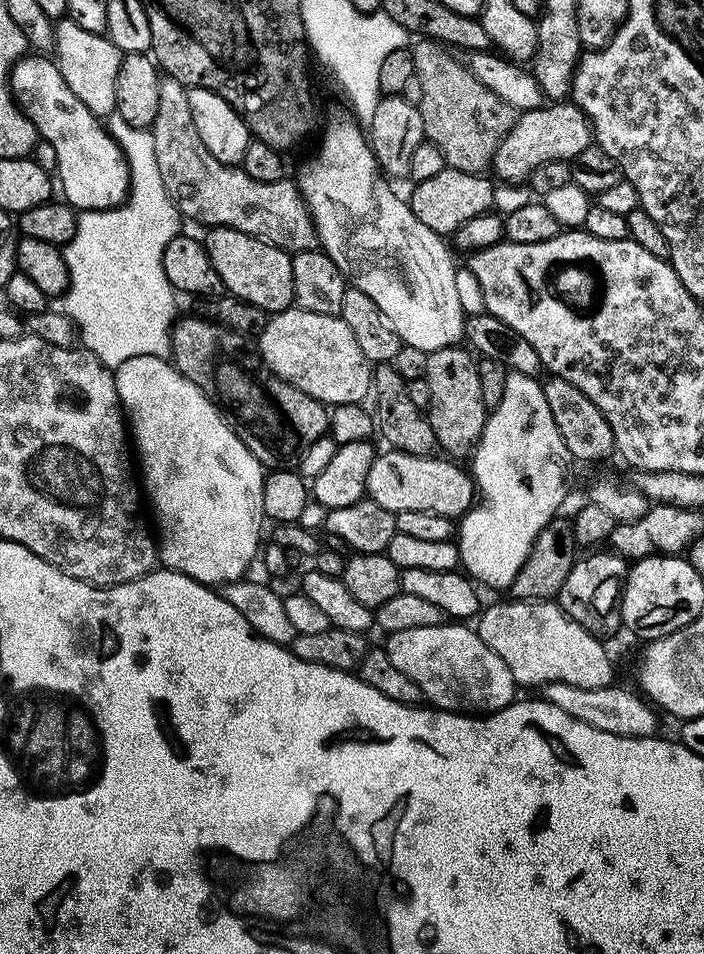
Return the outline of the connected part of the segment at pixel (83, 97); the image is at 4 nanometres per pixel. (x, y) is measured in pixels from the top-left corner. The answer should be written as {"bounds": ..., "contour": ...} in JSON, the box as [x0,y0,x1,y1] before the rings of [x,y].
{"bounds":[54,18,122,118],"contour":[[[67,18],[55,21],[56,46],[54,49],[54,63],[60,69],[66,86],[98,118],[107,118],[116,111],[117,87],[115,80],[118,78],[122,53],[107,35],[90,30],[82,30],[78,22]]]}

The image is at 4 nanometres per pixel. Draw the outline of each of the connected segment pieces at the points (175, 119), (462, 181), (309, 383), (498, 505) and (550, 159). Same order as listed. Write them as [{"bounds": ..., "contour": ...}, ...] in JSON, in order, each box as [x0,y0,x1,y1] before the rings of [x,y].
[{"bounds":[150,78,318,254],"contour":[[[171,78],[161,79],[158,86],[158,110],[157,116],[154,118],[150,127],[152,137],[154,138],[154,158],[158,158],[158,171],[162,173],[162,182],[166,186],[166,190],[170,194],[170,198],[176,204],[176,209],[180,211],[181,217],[197,220],[203,226],[211,226],[214,228],[233,228],[242,234],[250,234],[259,240],[265,240],[271,244],[278,244],[285,252],[295,254],[297,252],[305,252],[306,250],[314,250],[318,247],[316,238],[316,227],[312,221],[312,216],[308,212],[308,204],[304,201],[304,195],[300,193],[300,189],[296,186],[295,179],[285,178],[278,182],[258,182],[254,178],[250,178],[244,173],[243,167],[223,164],[218,162],[218,158],[214,158],[214,154],[210,154],[210,150],[206,150],[206,145],[202,143],[202,138],[198,138],[198,126],[194,126],[194,114],[190,114],[190,98],[188,97],[188,88],[182,82]]]},{"bounds":[410,166,496,238],"contour":[[[445,166],[434,174],[434,178],[426,178],[415,185],[410,207],[412,213],[422,222],[422,226],[430,226],[442,238],[453,235],[464,223],[472,218],[487,213],[493,206],[492,199],[496,192],[492,189],[493,181],[487,175],[478,172],[463,172]]]},{"bounds":[258,306,373,406],"contour":[[[295,306],[285,308],[282,312],[269,315],[268,325],[258,337],[258,351],[265,368],[271,370],[278,378],[285,380],[290,386],[310,394],[310,398],[321,400],[325,406],[359,404],[367,401],[367,396],[369,399],[373,391],[373,365],[363,356],[353,331],[340,316],[314,314],[310,310],[302,310]]]},{"bounds":[459,371,570,586],"contour":[[[509,371],[500,404],[495,410],[489,411],[480,441],[470,453],[471,460],[470,475],[478,489],[478,499],[459,521],[460,562],[463,571],[481,585],[510,586],[518,570],[522,570],[522,566],[529,563],[531,556],[528,555],[532,552],[532,543],[539,538],[540,531],[543,533],[549,522],[557,519],[559,512],[556,511],[563,506],[564,495],[568,492],[564,483],[568,480],[570,457],[566,442],[562,442],[562,434],[558,434],[558,426],[554,426],[550,406],[546,406],[544,386],[539,379]]]},{"bounds":[490,102,593,184],"contour":[[[548,102],[517,115],[514,126],[504,135],[504,141],[493,152],[490,168],[493,173],[496,171],[497,181],[509,180],[510,183],[516,184],[543,164],[552,164],[555,160],[575,160],[593,140],[592,124],[588,115],[578,105],[571,102]]]}]

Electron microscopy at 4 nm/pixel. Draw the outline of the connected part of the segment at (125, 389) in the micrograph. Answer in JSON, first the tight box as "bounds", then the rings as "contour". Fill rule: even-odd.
{"bounds":[114,356,266,586],"contour":[[[135,356],[126,362],[122,362],[114,369],[116,377],[116,389],[120,395],[120,406],[124,409],[127,423],[130,425],[130,436],[134,441],[134,452],[138,457],[138,472],[142,477],[142,488],[146,493],[146,500],[152,503],[156,511],[156,520],[160,523],[158,528],[158,560],[167,571],[181,572],[191,580],[197,580],[200,584],[209,586],[223,586],[231,584],[233,580],[239,580],[245,575],[244,572],[252,564],[252,559],[257,559],[262,548],[260,531],[266,525],[264,507],[262,506],[262,490],[264,489],[264,477],[266,469],[264,465],[250,454],[250,450],[236,436],[236,429],[228,423],[219,408],[208,399],[194,382],[190,382],[181,372],[177,370],[167,359],[158,356]],[[128,368],[140,368],[140,372],[132,372],[132,380],[128,380]]]}

